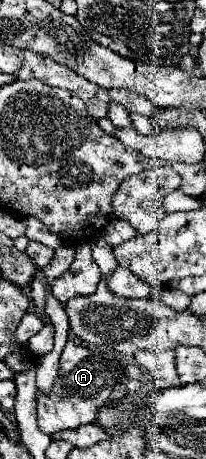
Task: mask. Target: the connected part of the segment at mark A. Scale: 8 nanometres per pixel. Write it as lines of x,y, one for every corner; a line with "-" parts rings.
67,341
61,361
59,375
49,393
37,393
37,425
43,433
51,435
63,429
75,429
97,419
97,411
107,403
113,387
123,381
123,361
105,349
87,349
75,341

